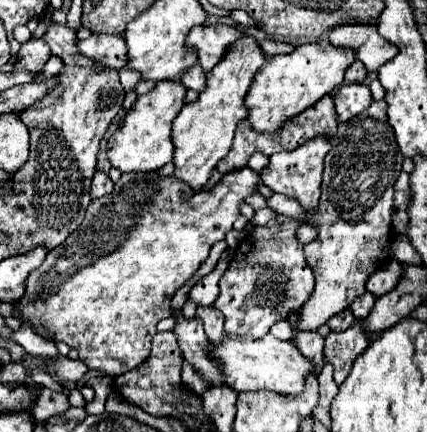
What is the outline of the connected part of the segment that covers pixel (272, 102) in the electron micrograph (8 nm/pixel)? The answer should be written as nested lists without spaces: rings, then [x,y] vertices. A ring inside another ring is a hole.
[[[322,39],[322,45],[320,41],[304,43],[288,55],[268,59],[256,73],[256,79],[246,95],[246,121],[250,121],[250,127],[258,133],[276,133],[290,117],[296,117],[318,99],[338,89],[344,81],[346,65],[354,63],[354,59],[356,55],[350,53],[350,49],[338,49],[330,45],[328,39]]]

